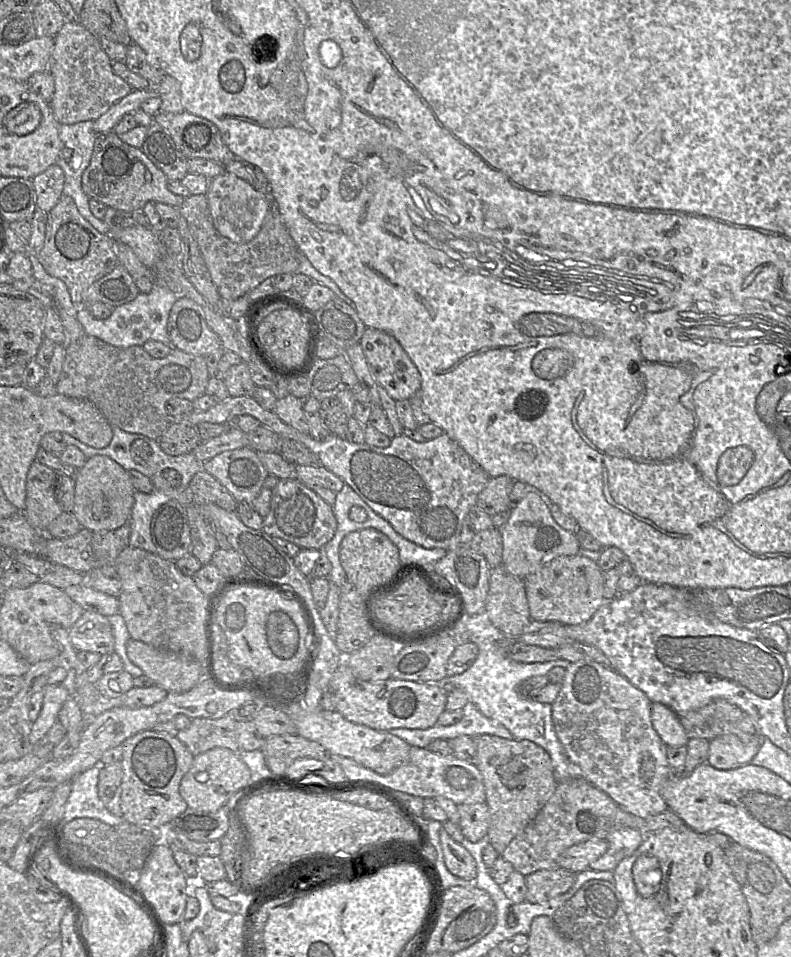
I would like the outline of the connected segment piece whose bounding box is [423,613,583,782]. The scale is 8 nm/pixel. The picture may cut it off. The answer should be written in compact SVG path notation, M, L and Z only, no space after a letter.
M485 613L478 614L478 615L468 615L467 614L464 617L464 619L457 625L455 630L456 630L456 633L468 633L468 642L474 643L474 644L476 644L478 646L478 656L477 656L476 660L474 661L472 666L469 669L467 669L465 672L463 672L462 674L454 675L454 676L447 676L447 677L445 677L444 679L442 679L442 680L440 680L438 682L423 682L423 683L435 683L439 687L444 687L444 689L446 689L447 693L448 693L448 691L451 691L451 690L463 690L468 695L470 703L475 705L476 708L484 716L486 716L486 717L488 717L490 719L496 720L500 724L505 726L510 731L510 733L514 737L514 739L517 739L517 740L529 740L531 742L534 742L538 746L542 747L550 756L552 767L553 767L553 771L554 771L554 776L555 776L555 778L556 778L556 780L558 782L566 781L566 780L573 779L573 778L583 778L582 777L582 771L580 770L580 768L577 765L575 765L574 763L572 763L569 760L569 758L567 757L567 755L566 755L566 753L565 753L565 751L563 749L562 744L560 743L560 741L557 738L557 735L556 735L556 732L555 732L555 728L554 728L554 725L553 725L553 721L552 721L552 706L551 706L551 704L535 702L535 701L531 700L529 697L525 697L525 696L523 696L520 693L520 685L522 684L522 682L524 680L526 680L526 679L528 679L530 677L534 677L534 676L547 675L548 672L554 667L562 667L562 668L566 669L570 665L570 662L568 662L567 660L564 660L564 659L559 659L559 660L553 660L553 661L543 662L543 663L521 663L521 662L516 662L516 661L510 659L506 655L506 650L508 648L508 645L513 644L516 641L516 638L507 638L503 633L501 633L491 623L491 621L489 620L489 617Z

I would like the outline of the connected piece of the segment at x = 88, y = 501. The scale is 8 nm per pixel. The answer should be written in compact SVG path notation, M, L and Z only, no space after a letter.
M95 455L78 469L71 513L82 528L93 533L115 530L129 522L135 492L128 471L107 456Z

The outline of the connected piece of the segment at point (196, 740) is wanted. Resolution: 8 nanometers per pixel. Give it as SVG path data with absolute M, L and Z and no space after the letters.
M228 716L217 719L194 718L187 728L178 731L176 737L193 756L213 748L228 748L239 752L237 723Z

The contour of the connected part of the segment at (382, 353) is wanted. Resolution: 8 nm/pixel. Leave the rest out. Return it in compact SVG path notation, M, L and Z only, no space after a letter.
M366 328L359 344L362 347L369 370L376 384L383 387L395 401L409 400L421 388L421 376L399 342L390 334Z

